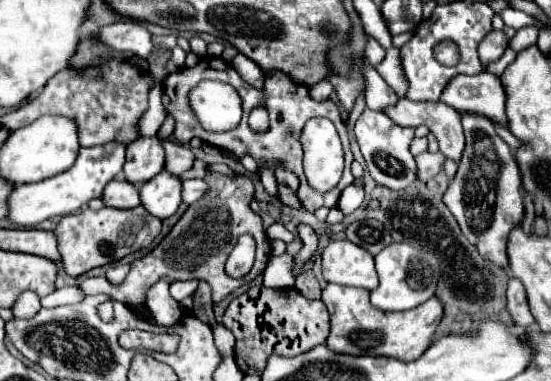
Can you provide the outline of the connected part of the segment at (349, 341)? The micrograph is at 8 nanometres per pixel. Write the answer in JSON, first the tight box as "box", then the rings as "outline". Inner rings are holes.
{"box":[322,284,442,362],"outline":[[[328,284],[322,292],[322,300],[332,316],[332,328],[326,344],[330,350],[340,354],[390,356],[402,362],[412,362],[432,344],[432,336],[442,320],[442,302],[438,298],[430,298],[428,302],[406,312],[382,312],[370,304],[368,290]]]}

